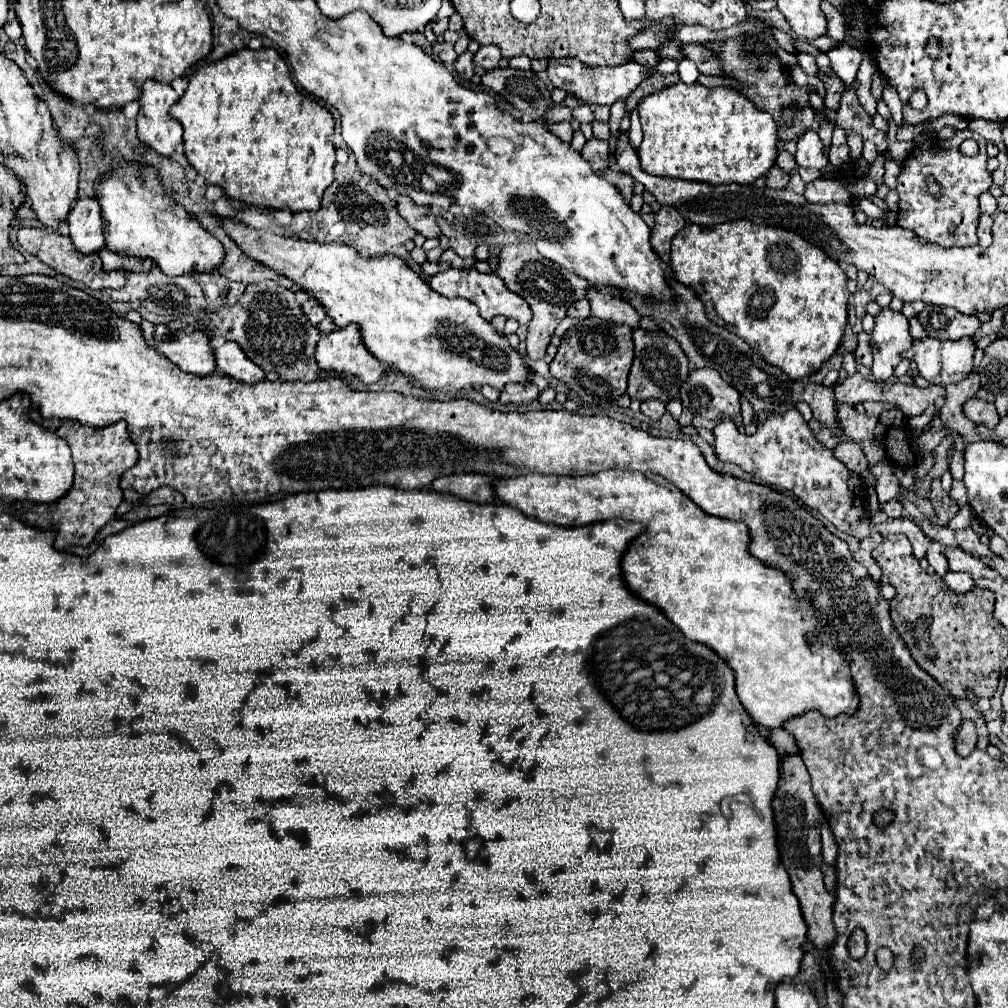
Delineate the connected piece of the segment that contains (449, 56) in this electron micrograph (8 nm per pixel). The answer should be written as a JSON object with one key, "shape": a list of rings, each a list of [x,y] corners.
{"shape":[[[435,42],[431,48],[433,48],[433,54],[439,56],[439,60],[447,66],[451,66],[457,58],[457,54],[453,50],[453,44],[449,44],[449,42]]]}

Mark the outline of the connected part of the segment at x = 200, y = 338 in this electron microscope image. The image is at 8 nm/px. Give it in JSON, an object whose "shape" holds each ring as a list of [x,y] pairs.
{"shape":[[[143,320],[139,324],[145,342],[179,366],[183,372],[207,376],[213,374],[215,356],[213,348],[209,346],[209,336],[205,332],[195,330],[193,334],[185,334],[185,330],[171,332],[165,324],[151,324]]]}

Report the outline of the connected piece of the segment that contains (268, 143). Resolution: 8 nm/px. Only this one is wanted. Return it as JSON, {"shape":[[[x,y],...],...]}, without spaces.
{"shape":[[[243,48],[199,68],[191,76],[183,98],[171,106],[169,116],[183,126],[183,144],[189,164],[207,184],[223,188],[229,198],[263,210],[285,208],[291,212],[315,212],[321,206],[325,188],[335,180],[335,146],[331,140],[335,120],[325,106],[295,88],[289,68],[275,48]]]}

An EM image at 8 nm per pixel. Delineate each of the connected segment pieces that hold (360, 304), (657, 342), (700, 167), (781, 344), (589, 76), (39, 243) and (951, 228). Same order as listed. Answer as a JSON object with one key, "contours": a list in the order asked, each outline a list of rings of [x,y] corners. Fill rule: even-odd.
{"contours":[[[[237,220],[221,222],[227,236],[231,236],[237,246],[251,260],[275,270],[297,282],[305,292],[309,292],[335,322],[337,328],[347,324],[359,324],[361,340],[365,348],[383,364],[397,368],[401,374],[409,376],[417,386],[427,390],[459,392],[461,388],[493,386],[501,390],[509,382],[527,382],[527,366],[517,350],[513,350],[505,336],[497,334],[495,328],[483,320],[477,312],[477,306],[461,298],[445,298],[437,294],[415,270],[411,270],[397,256],[379,256],[379,258],[361,258],[355,248],[341,244],[319,244],[305,242],[299,238],[279,236],[267,230],[249,228]]],[[[641,328],[633,330],[633,342],[635,342],[635,360],[629,372],[629,388],[627,394],[635,400],[671,400],[679,394],[679,384],[689,374],[689,360],[681,346],[671,338],[665,336],[665,332],[647,332]]],[[[683,84],[647,96],[639,106],[643,142],[637,150],[647,174],[691,182],[753,184],[765,176],[777,158],[777,124],[773,116],[749,104],[733,88],[705,88]]],[[[749,220],[725,224],[725,228],[707,228],[689,224],[671,244],[671,268],[675,278],[693,288],[705,304],[705,312],[713,324],[729,328],[729,332],[743,338],[753,352],[765,362],[787,372],[791,380],[799,380],[817,372],[841,344],[847,326],[847,276],[841,266],[827,258],[821,248],[805,242],[801,236],[783,228],[755,226]]],[[[569,58],[557,60],[557,62],[549,62],[547,66],[547,76],[553,82],[555,88],[561,88],[569,94],[573,94],[581,104],[595,104],[595,106],[611,106],[617,100],[625,100],[647,76],[649,76],[649,68],[641,66],[637,62],[627,62],[621,66],[605,66],[605,68],[589,68],[585,64],[577,64],[579,68],[569,68]]],[[[19,228],[17,242],[23,250],[37,256],[43,264],[53,268],[57,274],[63,274],[71,280],[79,280],[87,288],[105,290],[105,288],[123,288],[125,286],[125,272],[121,272],[121,270],[119,272],[103,272],[99,254],[87,254],[85,256],[85,254],[75,252],[75,248],[71,244],[71,238],[69,236],[59,236],[55,230],[51,232],[51,228]]],[[[963,130],[955,132],[953,138],[939,140],[927,138],[913,146],[909,156],[901,164],[901,172],[897,178],[897,194],[899,194],[899,212],[897,226],[917,232],[919,238],[939,244],[939,246],[975,246],[977,244],[977,222],[979,222],[979,196],[987,192],[993,184],[991,174],[987,172],[987,140],[977,132]],[[963,140],[975,140],[979,144],[979,152],[975,156],[965,156],[959,152],[959,144]],[[933,176],[941,186],[941,194],[933,196],[927,192],[927,178]]]]}

